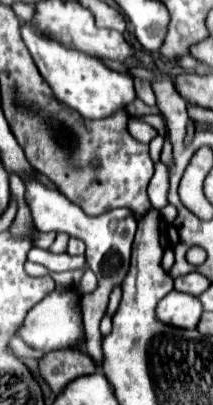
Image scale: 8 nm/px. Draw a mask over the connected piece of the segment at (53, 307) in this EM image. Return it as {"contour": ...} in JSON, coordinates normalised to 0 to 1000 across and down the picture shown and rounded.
{"contour":[[[258,711],[230,731],[211,731],[211,741],[164,751],[127,770],[127,785],[117,785],[108,805],[89,810],[89,830],[136,854],[211,864],[211,869],[249,869],[249,864],[286,864],[286,859],[343,859],[352,849],[371,849],[399,835],[371,746],[380,746],[380,731],[362,716]]]}

